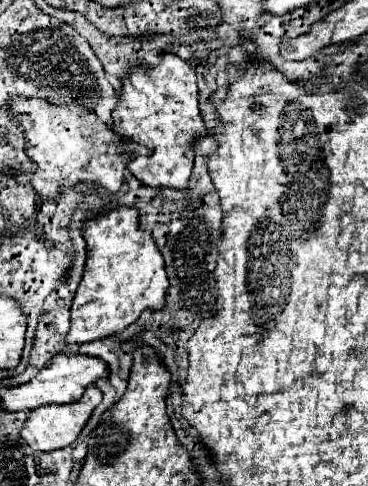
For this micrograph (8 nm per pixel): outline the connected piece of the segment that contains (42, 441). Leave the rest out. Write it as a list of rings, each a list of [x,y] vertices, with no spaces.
[[[90,386],[82,398],[78,402],[70,402],[70,404],[46,404],[46,406],[38,406],[34,410],[30,410],[28,420],[22,428],[22,438],[26,440],[26,444],[32,450],[38,452],[48,452],[48,450],[56,450],[56,448],[64,448],[70,446],[78,434],[82,432],[82,428],[86,426],[92,410],[102,402],[102,392],[96,386]]]

